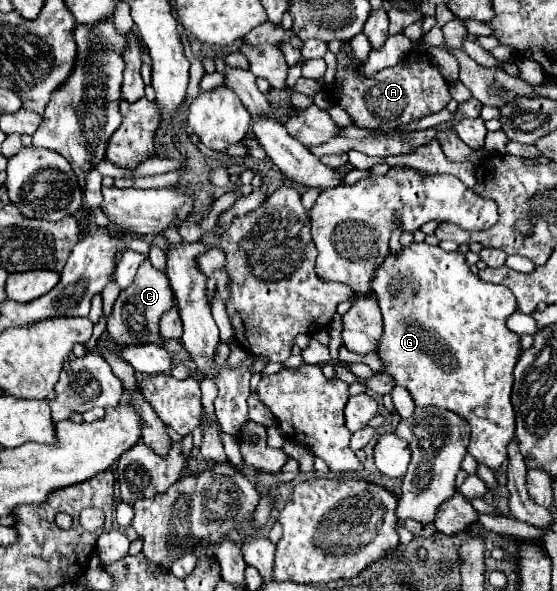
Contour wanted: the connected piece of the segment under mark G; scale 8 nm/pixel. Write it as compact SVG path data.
M416 244L404 246L400 254L388 254L376 268L372 280L372 292L384 318L384 332L378 344L378 356L382 360L382 374L390 376L396 386L410 392L416 408L446 408L464 420L468 420L472 434L468 454L490 470L498 470L508 460L508 444L514 438L516 422L514 408L510 404L510 392L514 384L514 366L522 354L520 334L506 326L510 314L518 310L516 296L504 288L484 280L478 280L464 262L460 252L444 252L438 246Z

